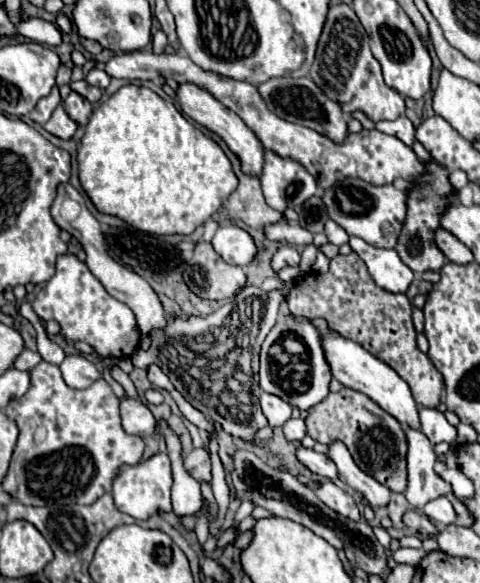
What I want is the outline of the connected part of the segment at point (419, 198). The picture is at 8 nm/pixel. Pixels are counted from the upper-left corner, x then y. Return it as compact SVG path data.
M424 161L424 173L420 173L420 177L416 177L406 193L406 221L404 221L404 229L398 237L398 245L396 251L400 255L400 259L414 271L414 273L424 273L424 271L440 271L446 263L444 253L436 247L434 243L434 233L440 227L440 209L444 209L444 205L454 205L450 201L450 195L454 193L454 187L448 179L450 171L444 169L444 165L440 165L438 161Z

